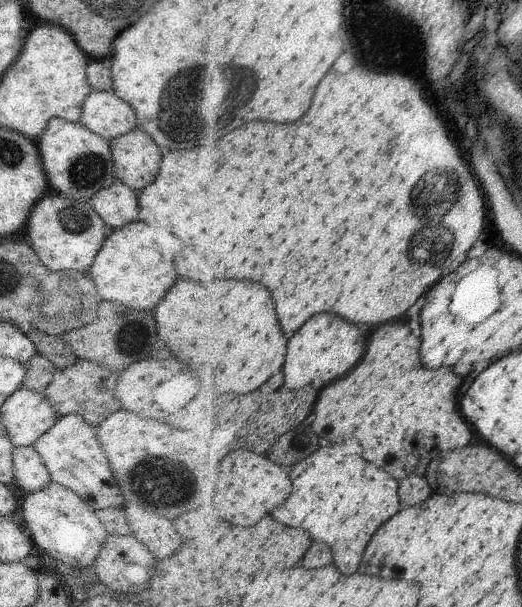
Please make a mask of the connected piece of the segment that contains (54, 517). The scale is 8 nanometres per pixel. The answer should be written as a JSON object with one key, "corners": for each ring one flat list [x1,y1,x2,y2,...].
{"corners":[[55,481,37,492,27,494,21,510,33,545,75,568,91,568,109,535,94,509,73,490]]}

